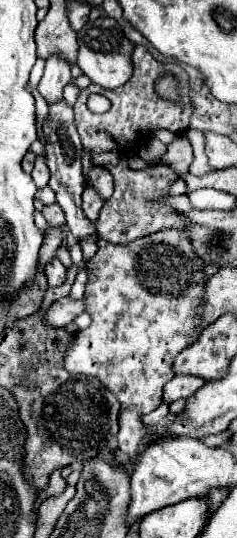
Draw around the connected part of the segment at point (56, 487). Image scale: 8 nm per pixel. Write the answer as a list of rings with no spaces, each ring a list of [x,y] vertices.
[[[57,468],[57,470],[51,474],[51,480],[49,480],[49,486],[47,486],[47,490],[43,490],[43,492],[37,496],[37,502],[35,502],[35,506],[39,508],[39,506],[41,506],[41,502],[45,502],[47,498],[59,496],[59,494],[65,490],[65,486],[67,486],[67,482],[65,482],[65,480],[63,480],[63,476],[61,476],[61,468]]]

